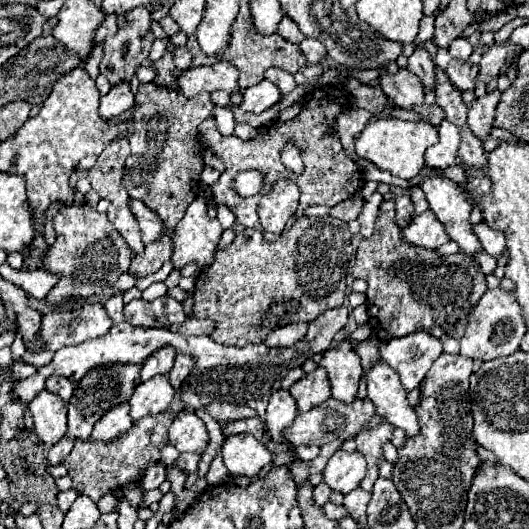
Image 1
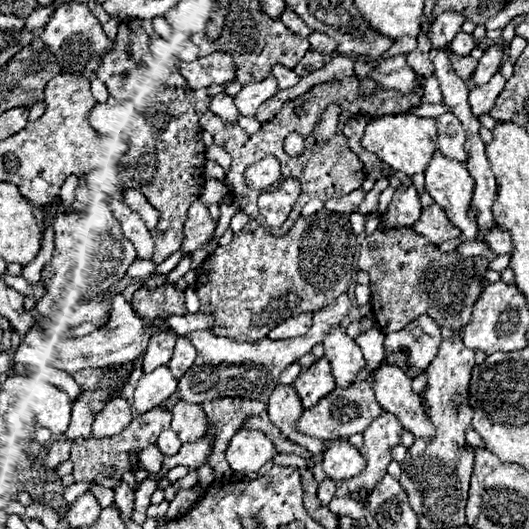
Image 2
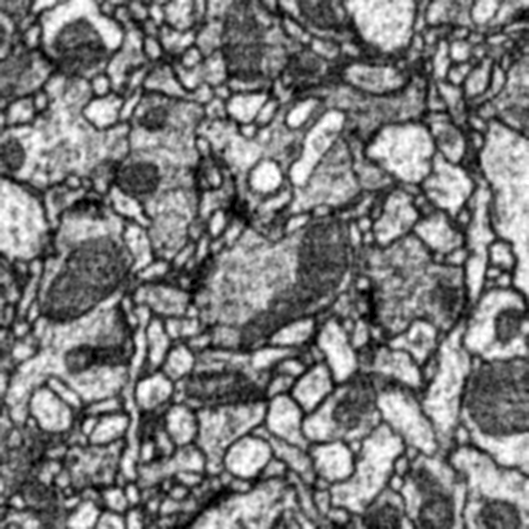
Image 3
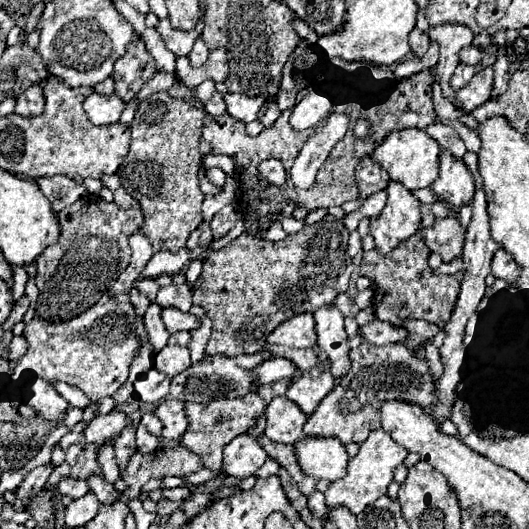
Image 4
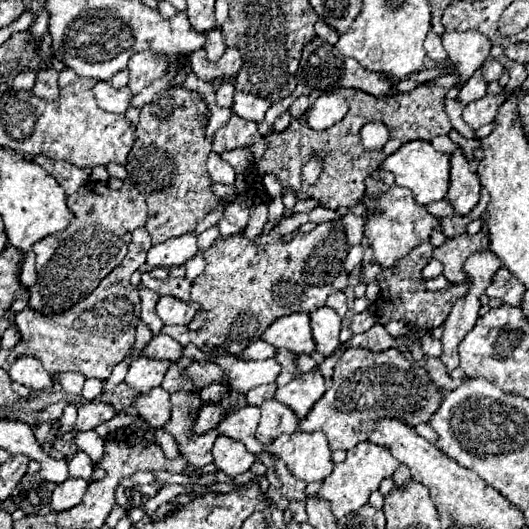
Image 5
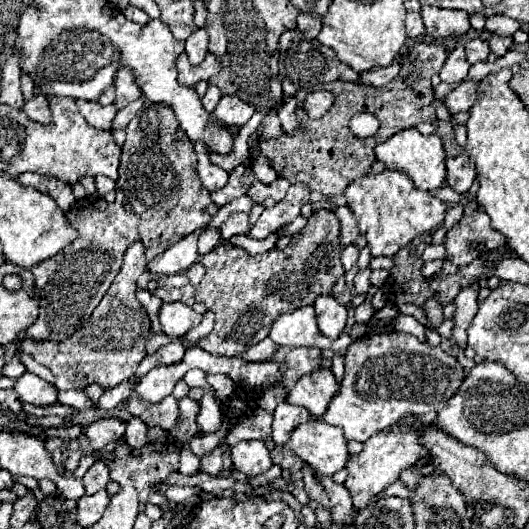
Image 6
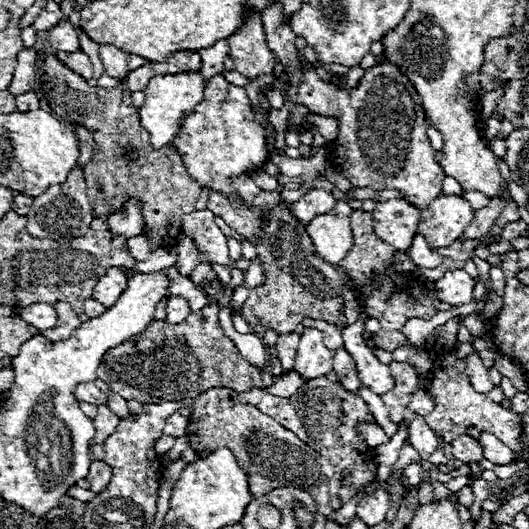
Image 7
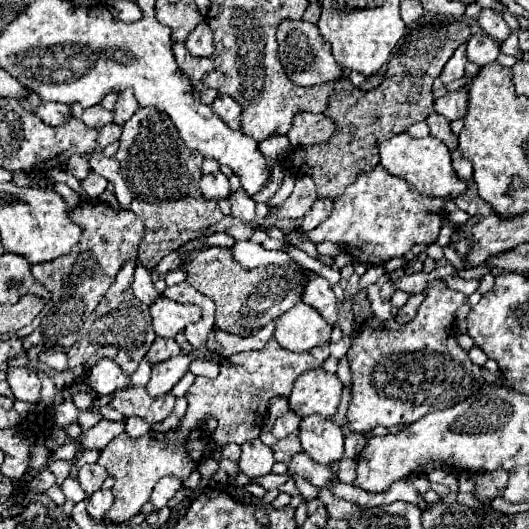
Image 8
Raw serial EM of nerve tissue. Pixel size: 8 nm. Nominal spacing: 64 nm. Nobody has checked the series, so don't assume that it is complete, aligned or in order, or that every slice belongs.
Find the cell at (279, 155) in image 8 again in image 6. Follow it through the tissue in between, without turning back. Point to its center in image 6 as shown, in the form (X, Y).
(270, 129)

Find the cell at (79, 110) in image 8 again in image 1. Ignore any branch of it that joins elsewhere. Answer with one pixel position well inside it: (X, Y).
(120, 99)

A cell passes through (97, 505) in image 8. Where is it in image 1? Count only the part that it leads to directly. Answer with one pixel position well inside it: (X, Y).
(84, 513)

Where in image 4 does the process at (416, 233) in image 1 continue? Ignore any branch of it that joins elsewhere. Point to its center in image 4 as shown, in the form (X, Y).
(447, 238)

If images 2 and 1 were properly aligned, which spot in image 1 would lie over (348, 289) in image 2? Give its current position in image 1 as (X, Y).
(345, 295)

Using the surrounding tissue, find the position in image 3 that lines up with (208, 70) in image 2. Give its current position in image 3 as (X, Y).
(205, 76)

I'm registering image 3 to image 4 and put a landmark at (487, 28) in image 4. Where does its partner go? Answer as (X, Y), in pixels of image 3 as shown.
(482, 24)

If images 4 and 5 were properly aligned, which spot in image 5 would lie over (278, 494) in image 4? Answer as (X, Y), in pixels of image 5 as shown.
(262, 495)

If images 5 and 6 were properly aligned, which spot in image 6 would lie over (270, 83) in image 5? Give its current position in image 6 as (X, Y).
(253, 83)

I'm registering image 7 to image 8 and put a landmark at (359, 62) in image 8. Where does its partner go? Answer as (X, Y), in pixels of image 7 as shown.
(68, 158)

